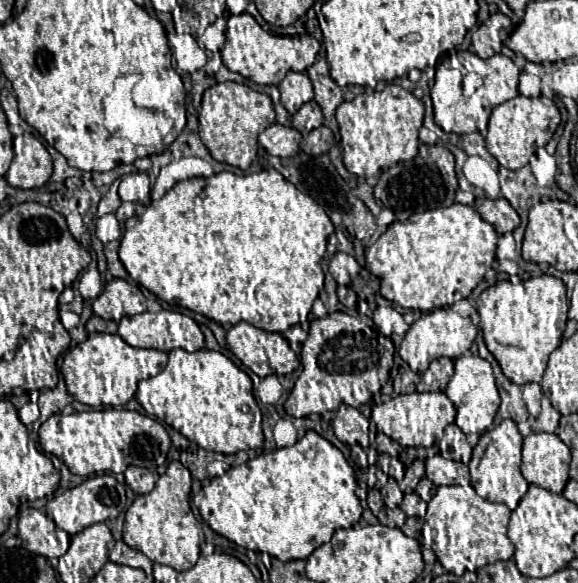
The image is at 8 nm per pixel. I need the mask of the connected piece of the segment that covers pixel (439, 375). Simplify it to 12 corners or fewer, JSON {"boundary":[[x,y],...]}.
{"boundary":[[450,358],[430,362],[416,391],[442,392],[454,374]]}

